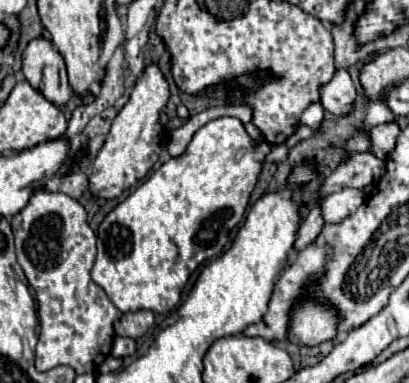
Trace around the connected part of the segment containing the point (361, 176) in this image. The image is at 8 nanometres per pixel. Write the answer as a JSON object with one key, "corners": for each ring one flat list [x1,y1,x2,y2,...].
{"corners":[[370,151,354,155,344,165,336,167,336,171,322,181,320,199,316,203,320,203,326,195,340,191,344,187,366,187,370,183,376,183,380,175,384,175,382,159,376,159,376,155,372,155]]}

